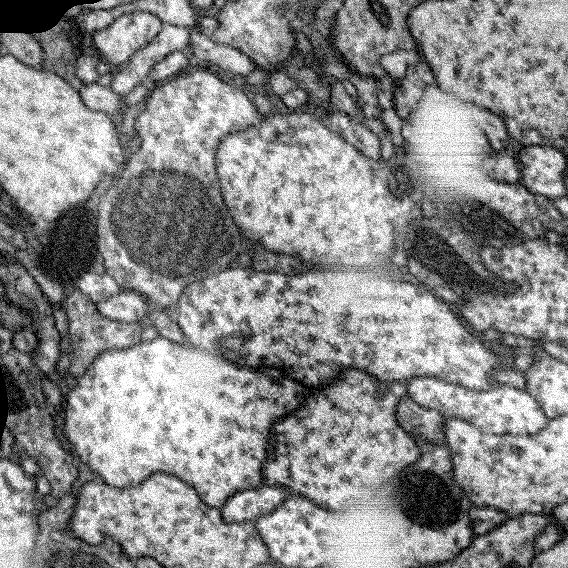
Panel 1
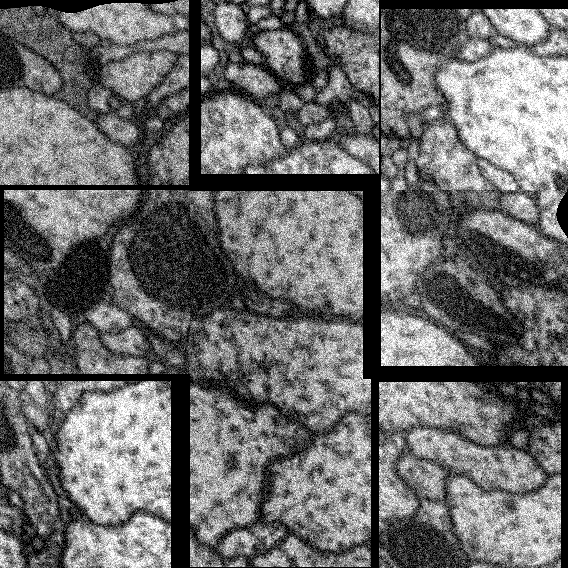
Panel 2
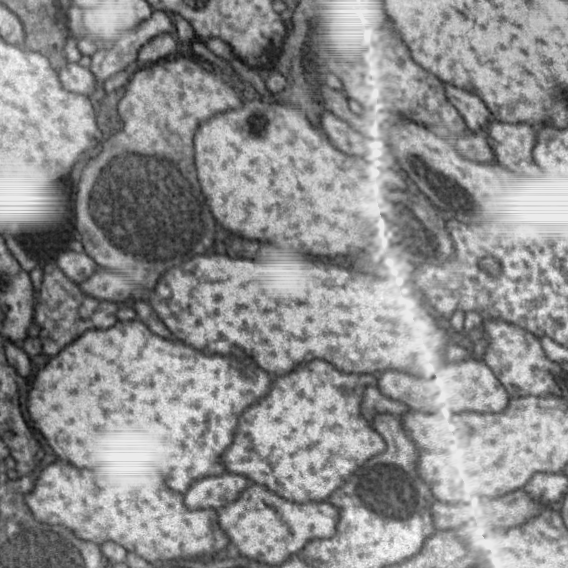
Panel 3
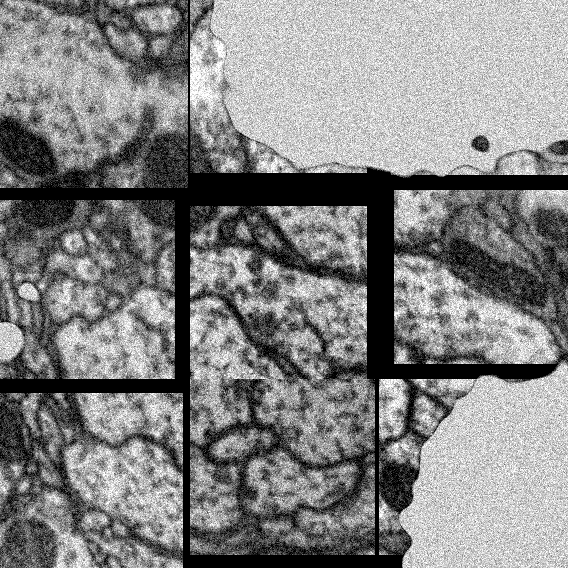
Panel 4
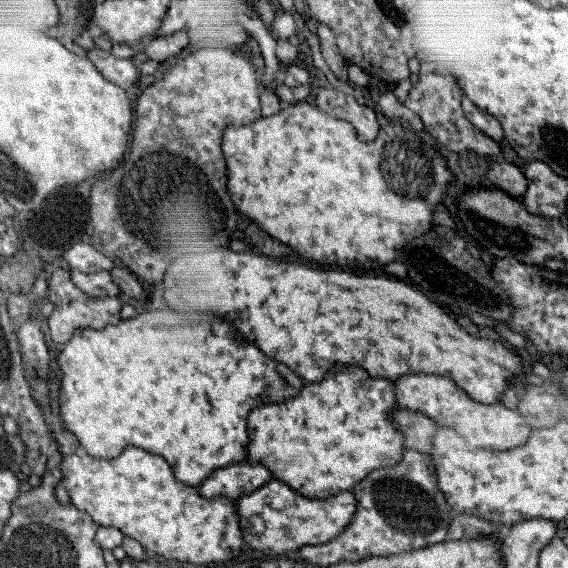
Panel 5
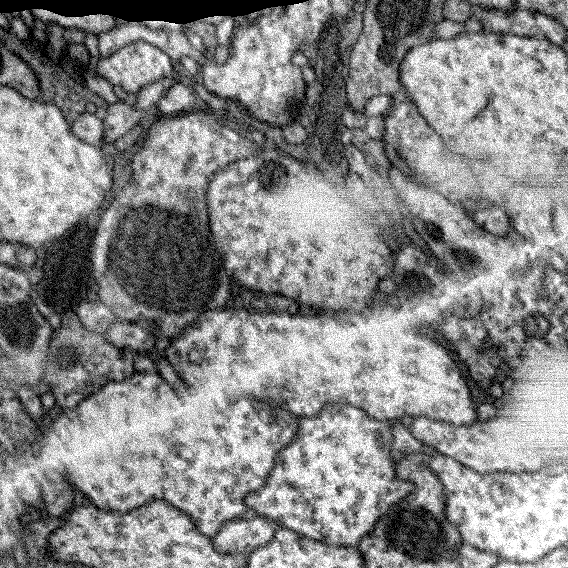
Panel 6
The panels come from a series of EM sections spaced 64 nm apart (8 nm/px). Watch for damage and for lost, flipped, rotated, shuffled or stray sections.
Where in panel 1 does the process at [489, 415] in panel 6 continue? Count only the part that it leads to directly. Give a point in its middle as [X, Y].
[512, 378]

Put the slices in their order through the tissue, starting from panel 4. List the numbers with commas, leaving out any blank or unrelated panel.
4, 5, 2, 1, 3, 6

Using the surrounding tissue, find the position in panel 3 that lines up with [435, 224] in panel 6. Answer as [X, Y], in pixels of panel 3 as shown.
[413, 153]

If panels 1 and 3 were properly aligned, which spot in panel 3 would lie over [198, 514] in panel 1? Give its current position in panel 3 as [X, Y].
[164, 498]

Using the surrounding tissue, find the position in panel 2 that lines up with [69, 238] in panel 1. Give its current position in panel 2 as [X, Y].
[82, 268]

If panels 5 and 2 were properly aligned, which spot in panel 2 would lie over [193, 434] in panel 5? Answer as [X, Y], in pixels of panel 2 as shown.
[212, 492]

